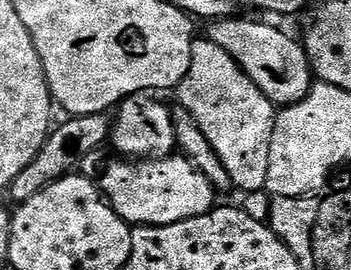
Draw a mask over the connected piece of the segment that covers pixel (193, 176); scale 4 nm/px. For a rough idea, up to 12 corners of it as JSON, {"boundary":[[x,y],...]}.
{"boundary":[[112,156],[98,185],[133,228],[208,213],[215,187],[188,158]]}

